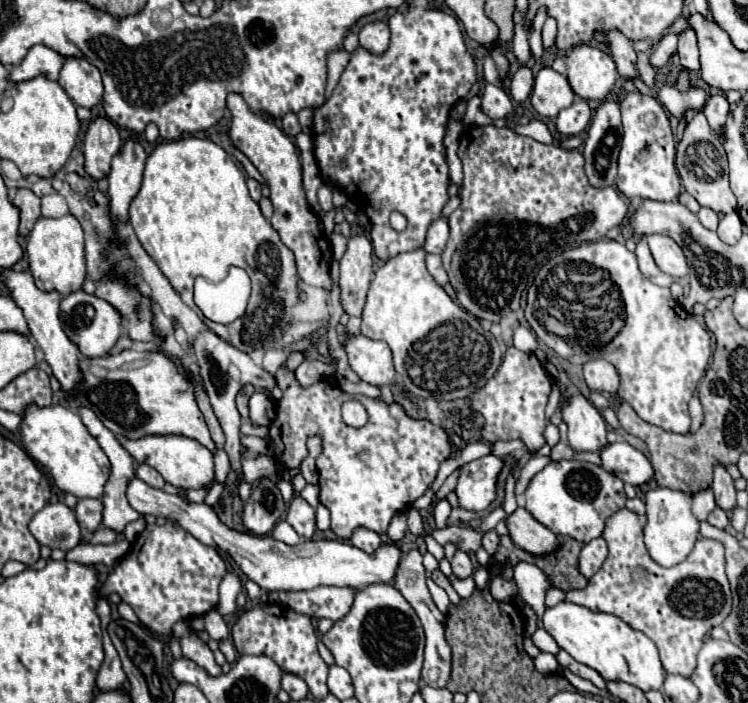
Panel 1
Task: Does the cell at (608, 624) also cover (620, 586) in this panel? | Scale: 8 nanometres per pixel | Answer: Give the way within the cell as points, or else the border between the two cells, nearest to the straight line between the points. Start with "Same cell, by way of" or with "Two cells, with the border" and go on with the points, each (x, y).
Two cells, with the border (564, 600), (568, 603), (587, 607), (590, 611), (594, 611), (594, 613), (607, 613), (619, 617), (632, 629), (644, 633), (658, 648)

